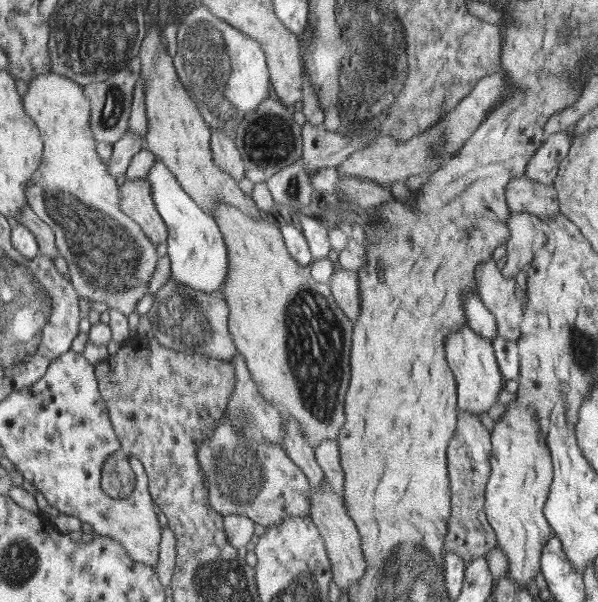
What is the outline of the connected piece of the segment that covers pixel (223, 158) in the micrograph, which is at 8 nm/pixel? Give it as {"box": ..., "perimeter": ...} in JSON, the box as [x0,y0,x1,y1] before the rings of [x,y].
{"box":[211,127,246,184],"perimeter":[[[212,127],[211,150],[215,153],[215,163],[223,172],[234,177],[238,184],[242,177],[246,177],[245,164],[236,148],[235,139],[226,129]]]}

